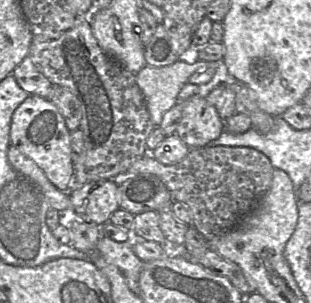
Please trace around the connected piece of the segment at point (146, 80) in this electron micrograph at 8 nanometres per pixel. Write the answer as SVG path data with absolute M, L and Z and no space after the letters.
M193 51L190 57L183 54L179 60L164 67L146 65L135 74L136 82L143 94L151 121L158 127L163 115L170 110L177 101L181 88L188 83L188 78L197 71L193 66L196 57Z

